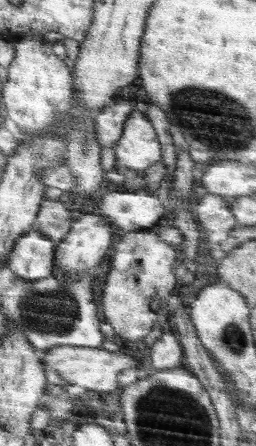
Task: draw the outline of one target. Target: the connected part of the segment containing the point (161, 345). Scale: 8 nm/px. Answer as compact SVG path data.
M178 332L164 333L152 347L153 366L159 370L182 367L185 360L185 347Z

